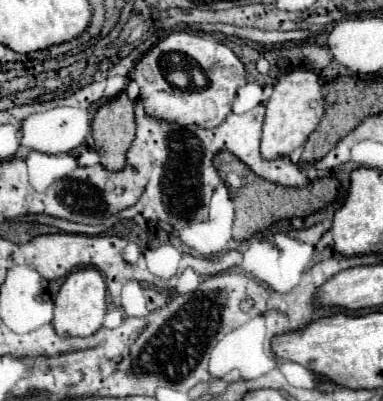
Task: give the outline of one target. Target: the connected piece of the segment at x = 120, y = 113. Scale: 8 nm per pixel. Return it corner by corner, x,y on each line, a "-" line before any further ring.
120,93
116,99
98,109
92,121
92,137
104,169
124,169
126,151
134,141
134,131
134,103
126,97
126,93

